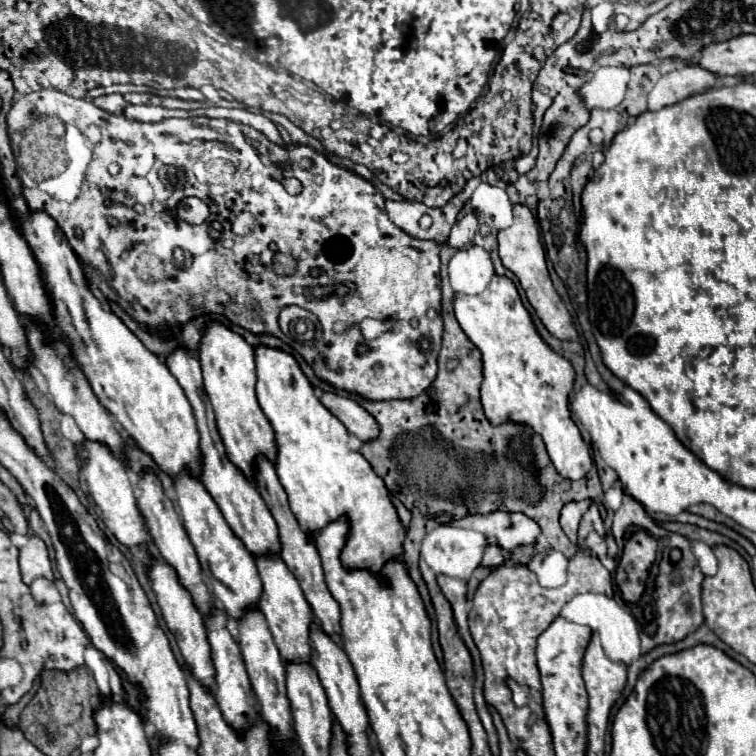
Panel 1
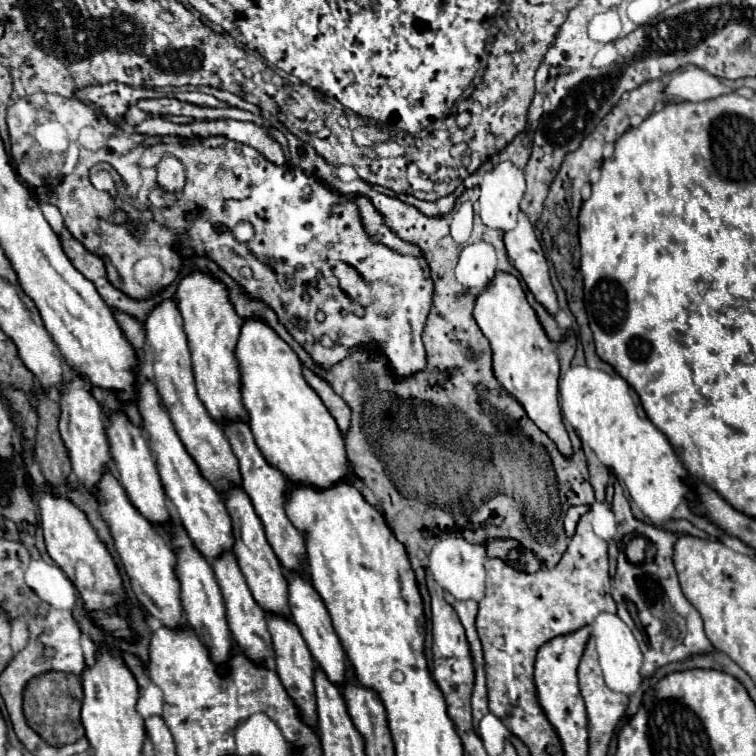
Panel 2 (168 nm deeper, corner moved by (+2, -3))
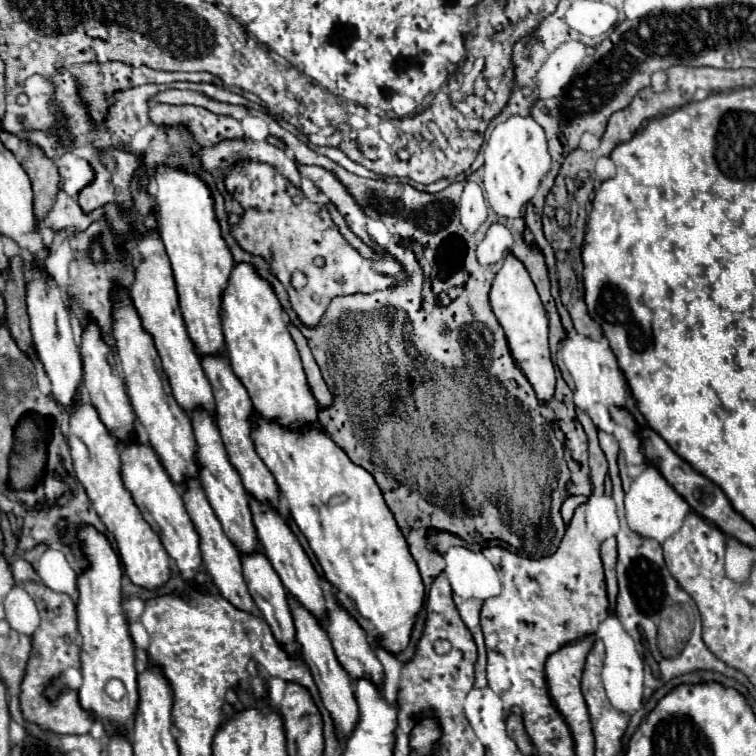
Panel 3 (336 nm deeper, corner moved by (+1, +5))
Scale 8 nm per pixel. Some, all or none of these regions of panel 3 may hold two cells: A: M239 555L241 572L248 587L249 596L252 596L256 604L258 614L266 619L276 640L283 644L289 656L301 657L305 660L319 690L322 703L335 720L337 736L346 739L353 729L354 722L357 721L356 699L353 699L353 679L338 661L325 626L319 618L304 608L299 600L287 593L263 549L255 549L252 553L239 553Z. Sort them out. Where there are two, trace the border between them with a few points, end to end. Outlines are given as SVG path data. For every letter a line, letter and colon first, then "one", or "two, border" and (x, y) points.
A: two, border (287, 593), (288, 611), (291, 614), (295, 628), (294, 639), (301, 656)

